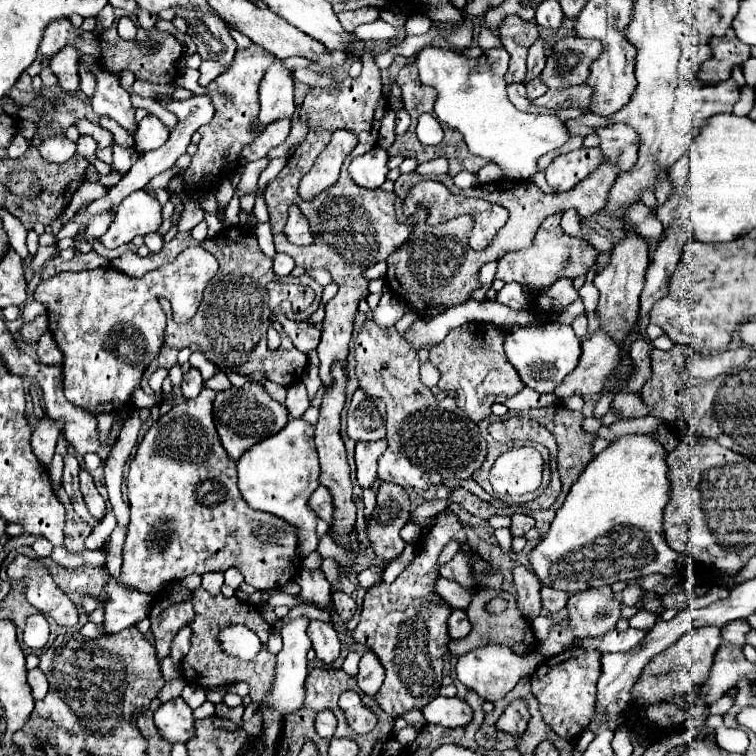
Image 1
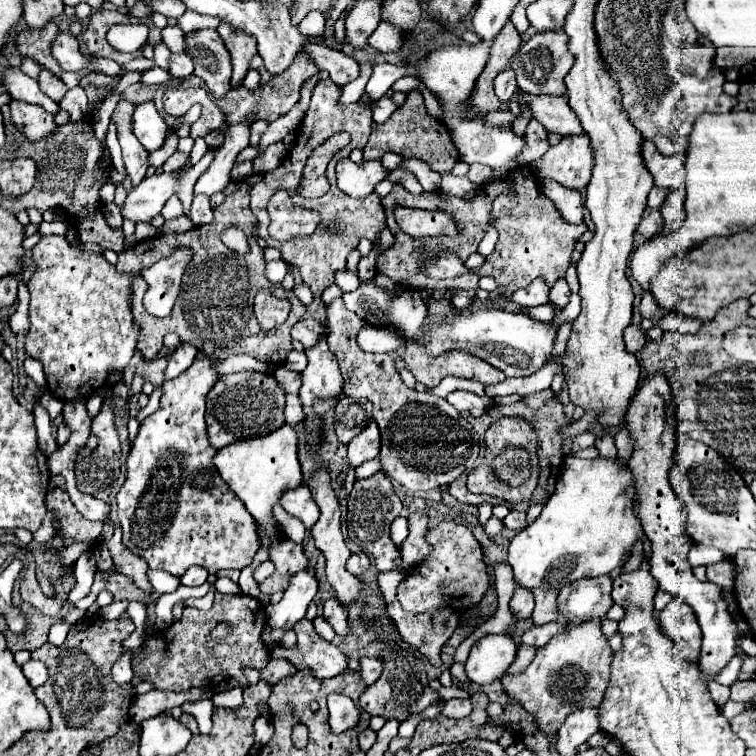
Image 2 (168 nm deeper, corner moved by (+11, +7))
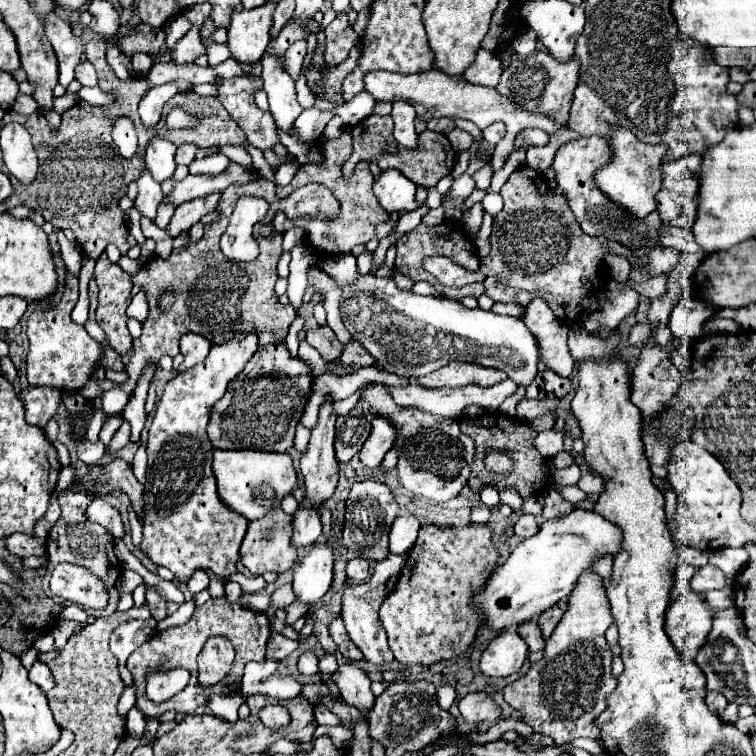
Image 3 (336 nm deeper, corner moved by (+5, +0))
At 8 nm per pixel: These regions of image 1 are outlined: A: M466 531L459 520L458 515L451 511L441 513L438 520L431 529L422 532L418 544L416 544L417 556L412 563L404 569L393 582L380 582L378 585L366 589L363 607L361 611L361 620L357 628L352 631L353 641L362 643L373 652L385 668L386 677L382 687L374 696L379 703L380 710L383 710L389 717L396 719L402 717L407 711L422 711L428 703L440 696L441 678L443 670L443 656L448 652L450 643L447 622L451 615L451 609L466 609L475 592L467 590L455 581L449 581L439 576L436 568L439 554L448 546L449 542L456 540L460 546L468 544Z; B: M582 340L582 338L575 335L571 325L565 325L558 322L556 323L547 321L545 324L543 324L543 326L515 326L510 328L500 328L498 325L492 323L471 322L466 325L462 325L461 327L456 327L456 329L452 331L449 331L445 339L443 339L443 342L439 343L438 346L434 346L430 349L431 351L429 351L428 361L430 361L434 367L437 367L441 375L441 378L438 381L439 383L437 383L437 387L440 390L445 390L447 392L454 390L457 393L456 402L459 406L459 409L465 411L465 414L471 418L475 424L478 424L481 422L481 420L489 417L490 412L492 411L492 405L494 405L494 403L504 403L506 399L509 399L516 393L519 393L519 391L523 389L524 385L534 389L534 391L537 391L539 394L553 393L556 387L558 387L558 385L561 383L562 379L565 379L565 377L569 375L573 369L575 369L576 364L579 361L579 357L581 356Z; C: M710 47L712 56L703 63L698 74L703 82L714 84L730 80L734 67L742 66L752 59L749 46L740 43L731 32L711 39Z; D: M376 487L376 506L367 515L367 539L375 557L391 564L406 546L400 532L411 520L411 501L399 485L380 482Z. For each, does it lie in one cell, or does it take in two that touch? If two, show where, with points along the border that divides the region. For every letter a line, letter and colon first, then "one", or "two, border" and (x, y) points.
A: two, border (439, 576), (434, 581), (435, 593), (452, 607)
B: two, border (502, 328), (503, 354), (524, 384)
C: one
D: one

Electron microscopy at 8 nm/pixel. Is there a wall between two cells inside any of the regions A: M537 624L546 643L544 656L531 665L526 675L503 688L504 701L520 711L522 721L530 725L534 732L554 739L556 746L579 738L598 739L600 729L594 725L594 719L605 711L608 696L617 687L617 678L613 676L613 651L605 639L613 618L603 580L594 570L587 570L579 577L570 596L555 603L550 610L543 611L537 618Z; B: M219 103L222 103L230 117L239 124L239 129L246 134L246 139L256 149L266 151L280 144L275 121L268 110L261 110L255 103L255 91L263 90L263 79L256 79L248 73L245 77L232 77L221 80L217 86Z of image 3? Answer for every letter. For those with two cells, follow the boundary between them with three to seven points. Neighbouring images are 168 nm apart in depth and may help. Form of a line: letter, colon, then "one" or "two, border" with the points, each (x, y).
A: two, border (567, 599), (566, 610), (550, 636), (545, 640)
B: one

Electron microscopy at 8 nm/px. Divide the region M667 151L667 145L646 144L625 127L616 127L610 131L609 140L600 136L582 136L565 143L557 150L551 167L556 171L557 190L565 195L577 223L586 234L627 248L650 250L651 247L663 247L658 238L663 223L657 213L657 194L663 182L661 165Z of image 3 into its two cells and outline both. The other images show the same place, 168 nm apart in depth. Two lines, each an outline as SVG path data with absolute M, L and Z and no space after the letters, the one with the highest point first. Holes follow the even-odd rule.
M616 127L610 131L609 144L611 160L595 172L595 183L611 202L618 203L633 218L645 219L649 213L657 211L657 194L663 182L661 165L668 146L641 142L625 127Z
M590 136L580 137L562 145L554 156L551 167L556 171L557 190L565 195L577 223L581 229L594 238L605 238L627 248L647 249L651 247L663 247L659 243L659 228L662 221L657 211L649 213L645 219L633 218L627 210L623 210L618 203L611 202L607 195L599 190L595 183L595 172L605 167L611 160L609 140L605 137Z

